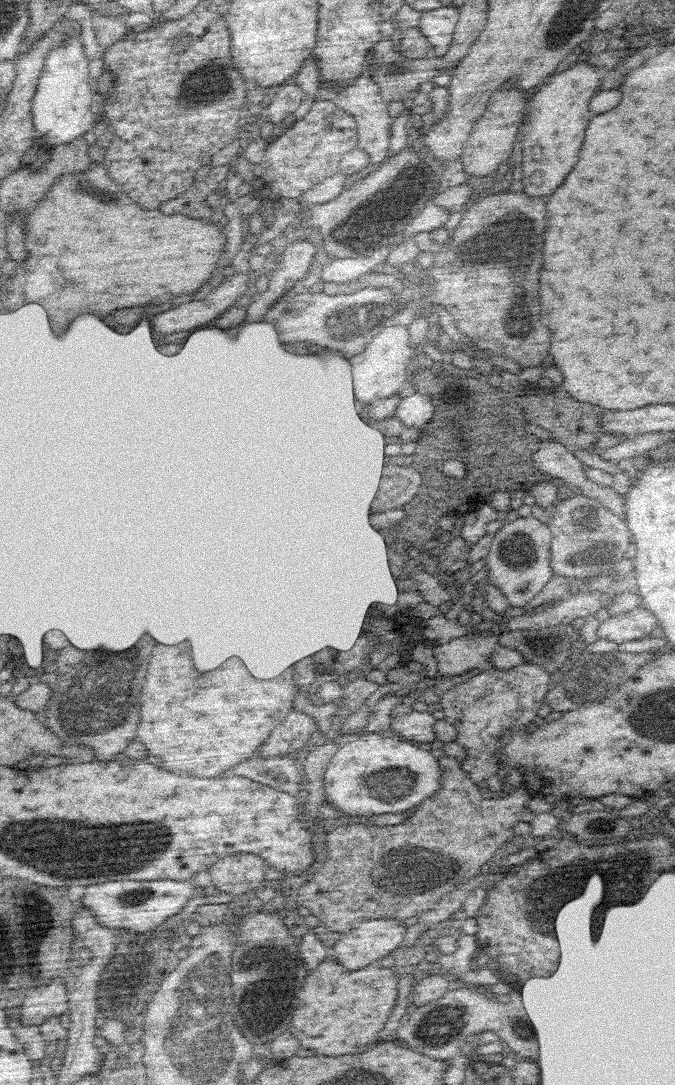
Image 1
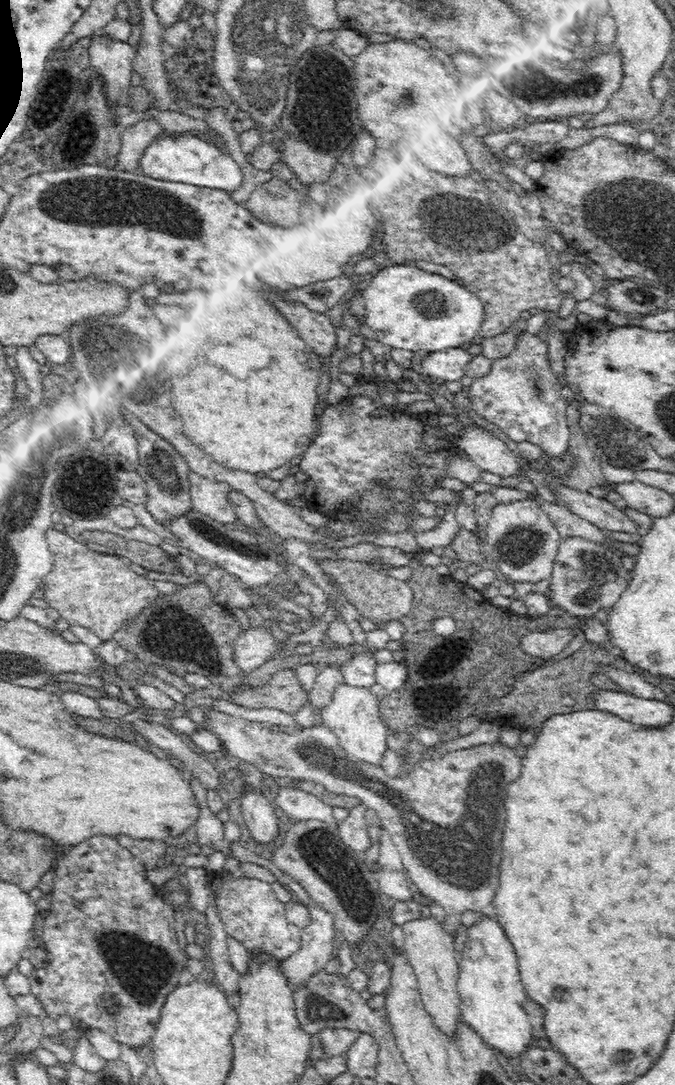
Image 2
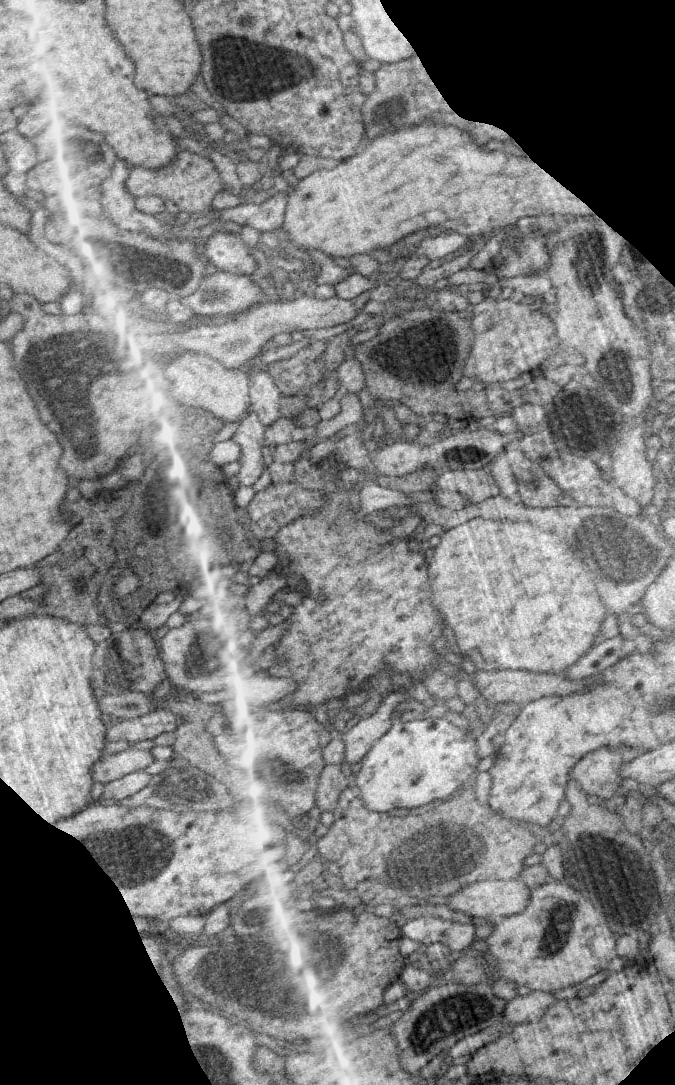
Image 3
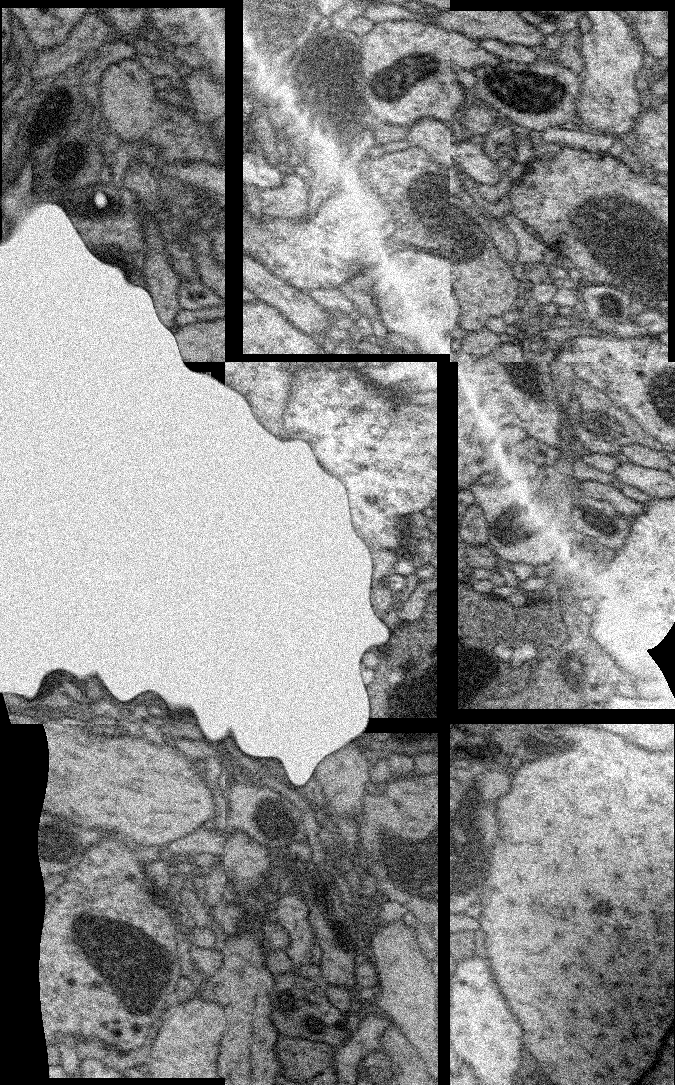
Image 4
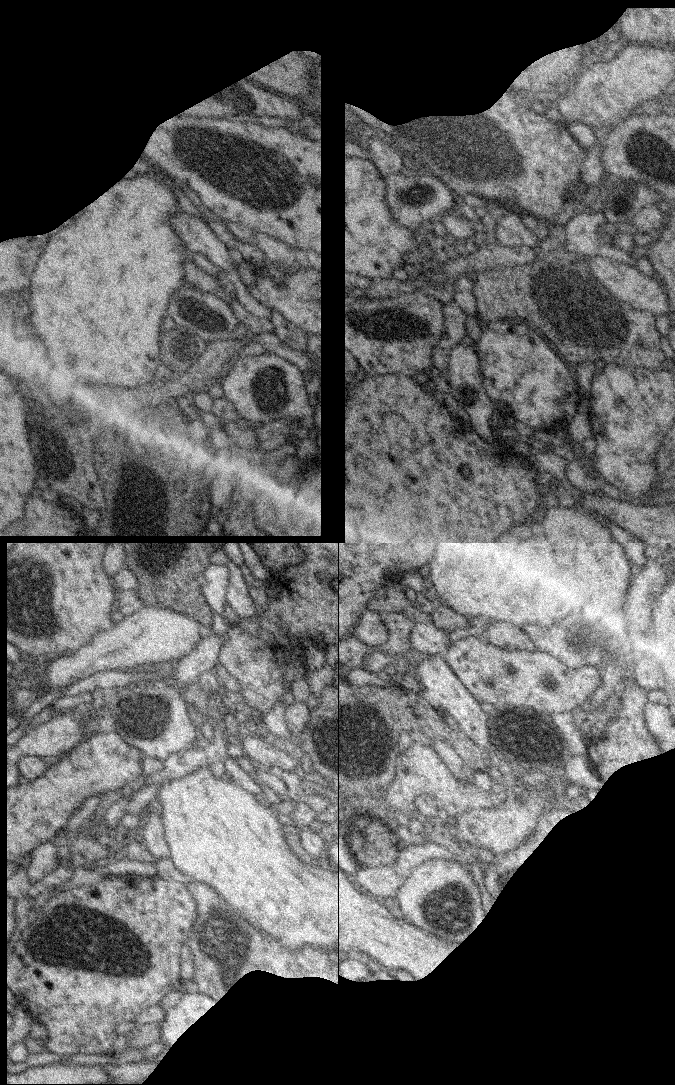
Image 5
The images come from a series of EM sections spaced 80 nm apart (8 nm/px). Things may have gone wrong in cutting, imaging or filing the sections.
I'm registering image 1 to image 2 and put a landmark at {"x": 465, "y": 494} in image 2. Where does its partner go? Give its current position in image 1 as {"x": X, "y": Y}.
{"x": 450, "y": 604}

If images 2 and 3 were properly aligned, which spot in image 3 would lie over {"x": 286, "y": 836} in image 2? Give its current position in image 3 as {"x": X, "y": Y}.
{"x": 201, "y": 263}

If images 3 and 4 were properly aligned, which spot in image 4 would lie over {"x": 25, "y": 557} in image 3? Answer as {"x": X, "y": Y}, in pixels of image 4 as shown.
{"x": 598, "y": 735}

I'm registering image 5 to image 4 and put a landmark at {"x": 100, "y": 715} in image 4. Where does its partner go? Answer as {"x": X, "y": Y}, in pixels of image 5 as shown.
{"x": 309, "y": 811}

